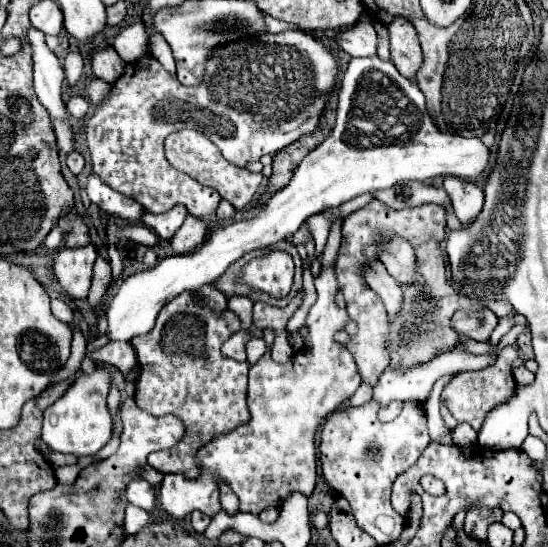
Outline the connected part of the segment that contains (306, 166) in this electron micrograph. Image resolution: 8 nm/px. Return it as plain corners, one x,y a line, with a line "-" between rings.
377,56
351,58
341,80
337,124
329,138
301,160
291,182
275,192
251,220
213,228
201,248
167,256
153,268
123,280
105,312
109,320
107,336
111,342
129,342
133,336
149,332
159,310
177,294
211,284
245,252
291,238
313,214
337,208
355,196
391,188
399,180
427,180
435,176
475,180
487,170
489,158
491,152
481,138
439,132
429,118
423,92
415,82
401,76
393,62

